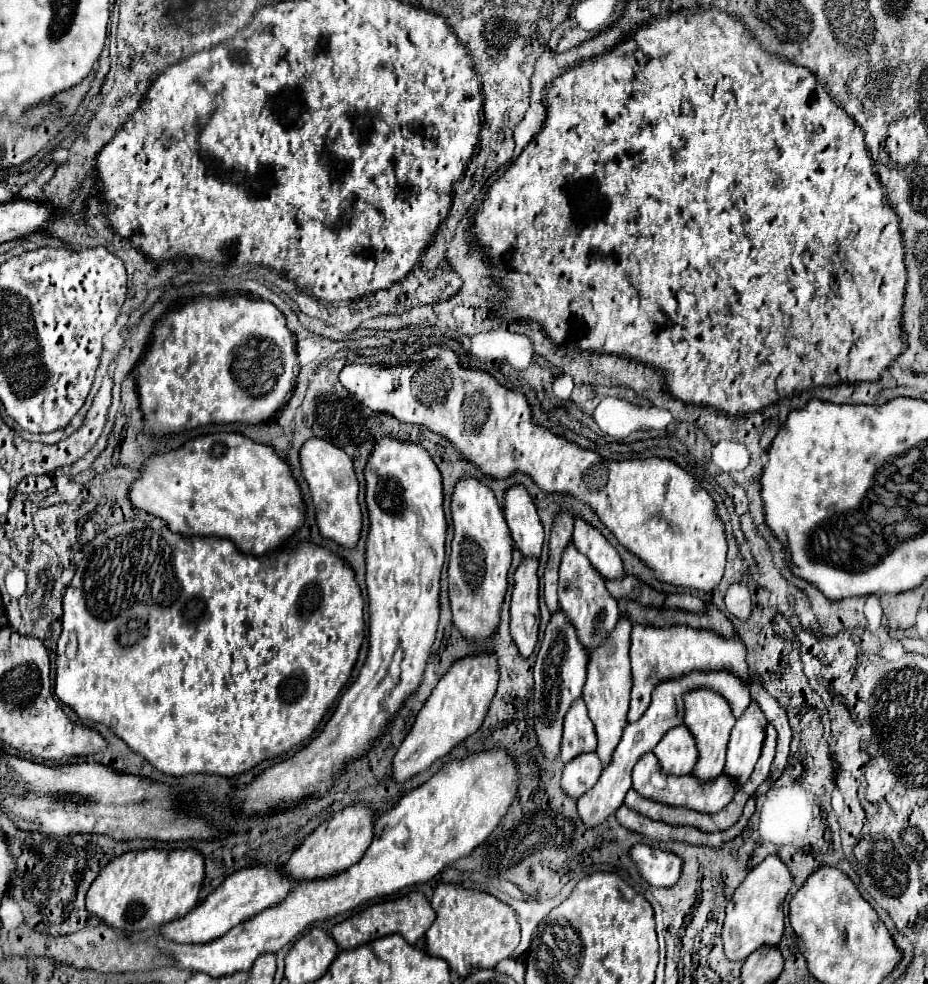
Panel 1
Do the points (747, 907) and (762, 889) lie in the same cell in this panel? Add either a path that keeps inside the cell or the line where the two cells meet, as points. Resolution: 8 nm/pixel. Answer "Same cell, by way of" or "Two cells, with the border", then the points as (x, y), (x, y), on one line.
Same cell, by way of (760, 902)

